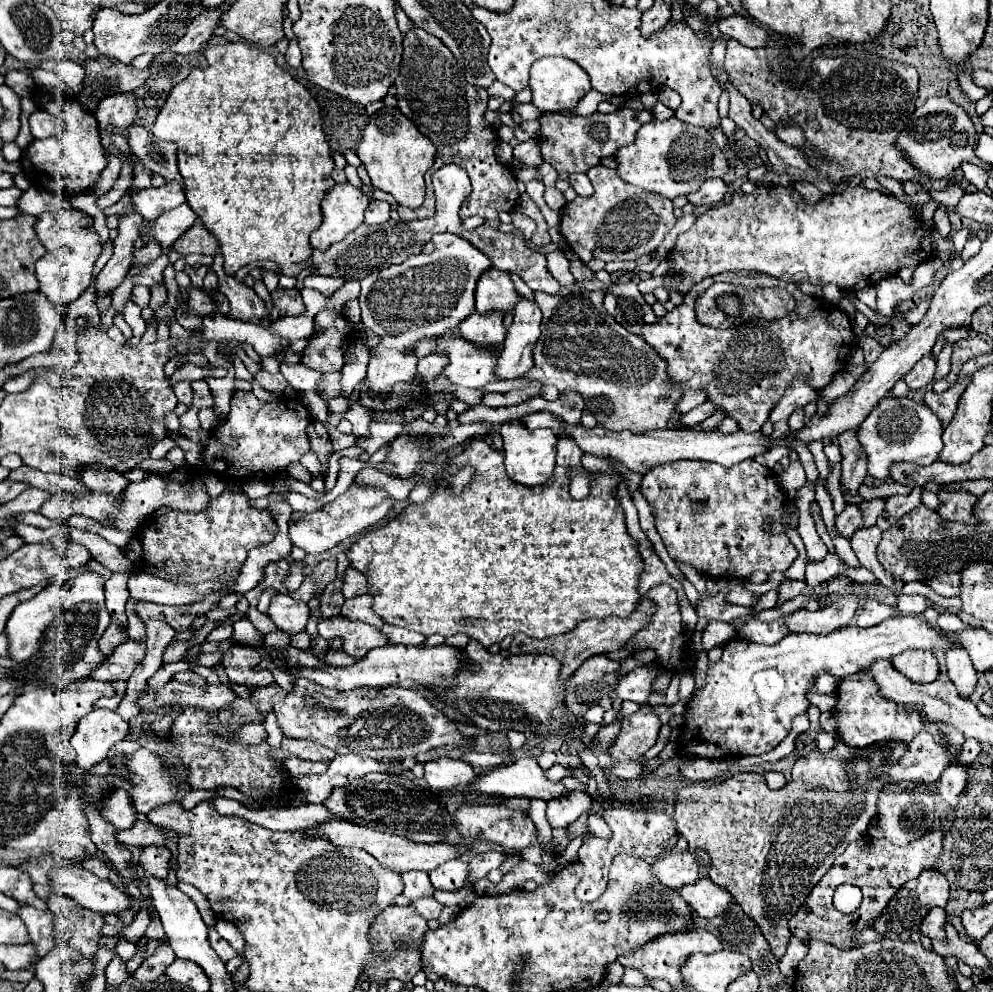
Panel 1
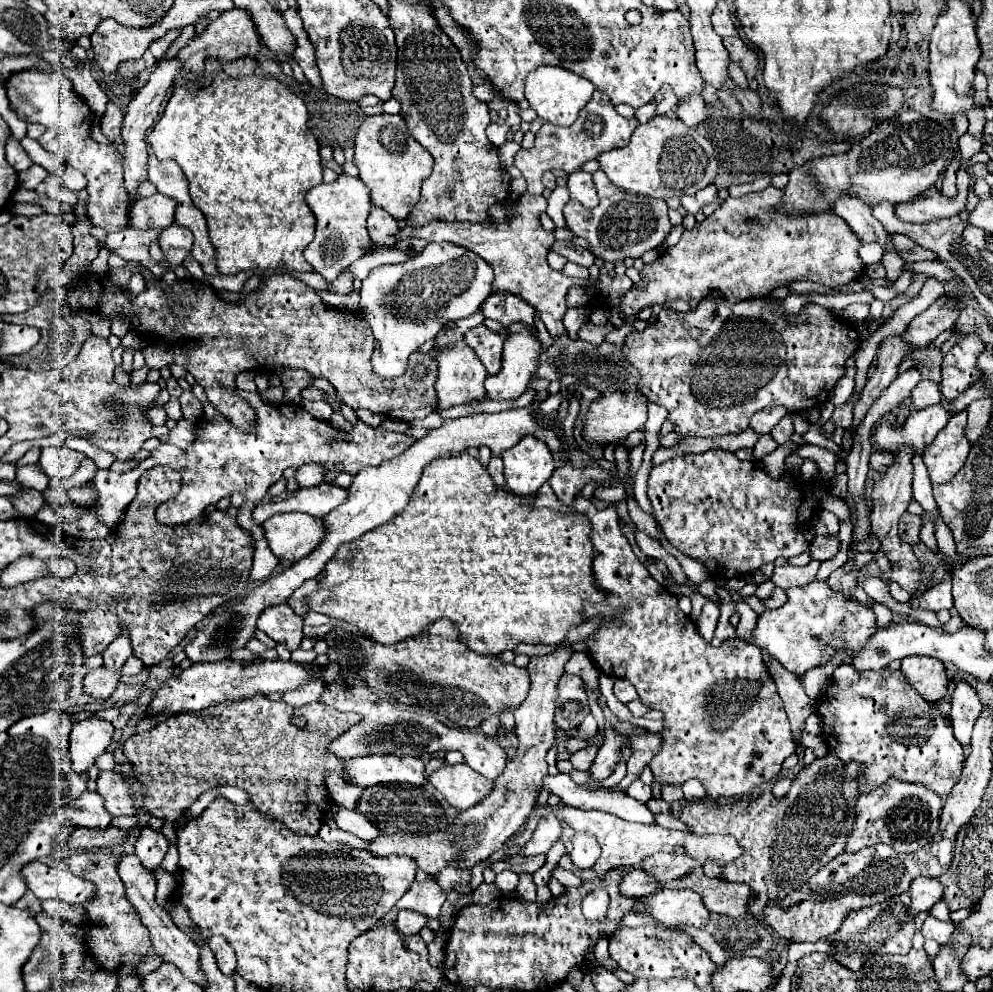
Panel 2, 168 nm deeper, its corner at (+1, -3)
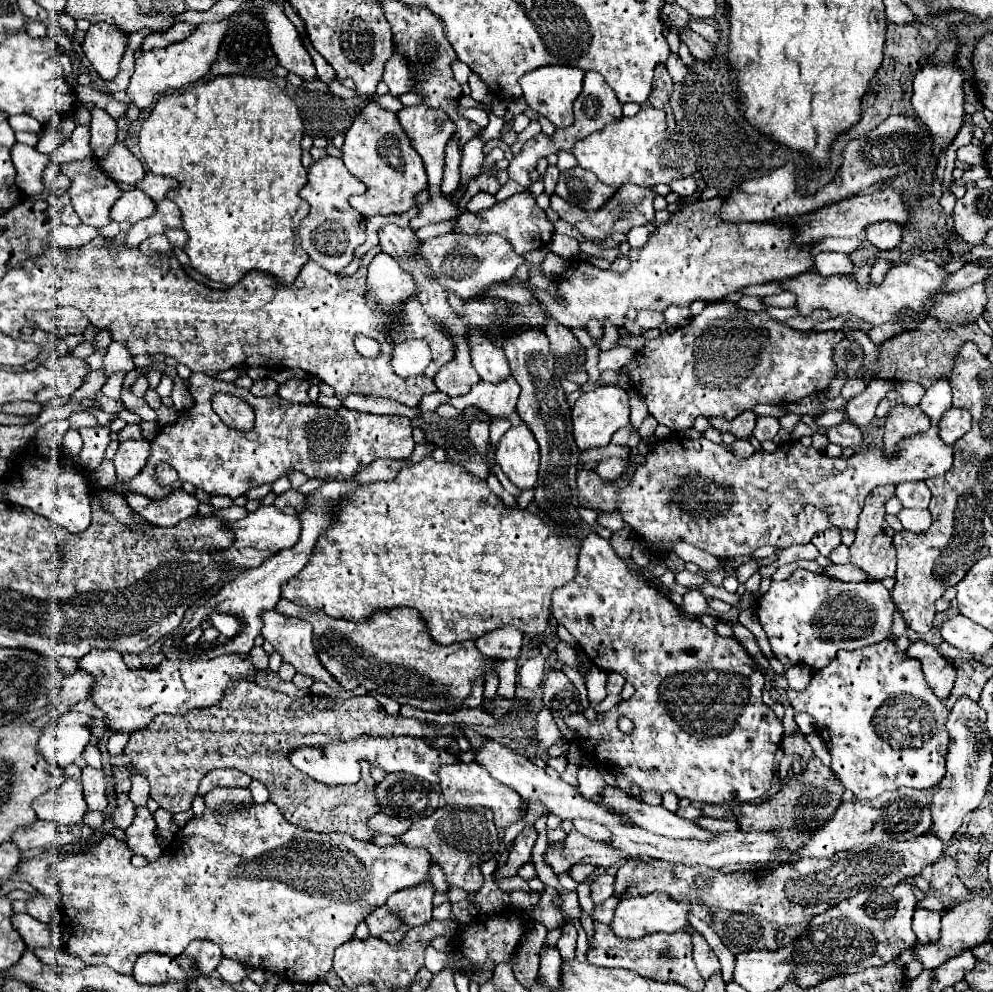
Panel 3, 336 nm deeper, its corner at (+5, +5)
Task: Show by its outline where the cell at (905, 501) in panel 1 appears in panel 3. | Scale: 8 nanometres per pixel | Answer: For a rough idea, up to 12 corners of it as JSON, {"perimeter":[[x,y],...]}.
{"perimeter":[[840,544],[832,553],[834,564],[849,563],[849,547]]}

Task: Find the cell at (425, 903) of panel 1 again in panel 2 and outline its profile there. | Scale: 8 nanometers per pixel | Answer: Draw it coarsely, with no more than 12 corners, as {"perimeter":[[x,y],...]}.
{"perimeter":[[398,911],[392,921],[402,935],[416,935],[428,919],[414,911]]}

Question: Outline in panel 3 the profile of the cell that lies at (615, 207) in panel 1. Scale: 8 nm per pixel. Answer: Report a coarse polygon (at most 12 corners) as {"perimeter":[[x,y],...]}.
{"perimeter":[[632,183],[596,211],[558,195],[550,207],[586,239],[654,223],[656,191]]}

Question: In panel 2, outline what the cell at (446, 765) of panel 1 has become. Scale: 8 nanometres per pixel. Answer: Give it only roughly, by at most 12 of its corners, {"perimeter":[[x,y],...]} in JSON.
{"perimeter":[[466,763],[444,765],[428,781],[458,811],[480,803],[494,781]]}

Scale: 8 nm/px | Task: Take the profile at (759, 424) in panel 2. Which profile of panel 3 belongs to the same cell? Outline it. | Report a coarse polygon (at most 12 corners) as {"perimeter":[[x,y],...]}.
{"perimeter":[[744,411],[732,423],[710,419],[720,433],[732,431],[736,437],[748,437],[756,427],[758,415]]}

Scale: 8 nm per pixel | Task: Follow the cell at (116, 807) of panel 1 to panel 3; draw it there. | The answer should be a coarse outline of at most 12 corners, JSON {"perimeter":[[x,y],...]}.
{"perimeter":[[78,779],[36,799],[40,819],[82,823],[88,805]]}

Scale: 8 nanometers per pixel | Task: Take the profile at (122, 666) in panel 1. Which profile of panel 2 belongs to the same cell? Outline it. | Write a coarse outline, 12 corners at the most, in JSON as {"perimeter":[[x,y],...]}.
{"perimeter":[[92,669],[84,693],[110,699],[118,687],[118,671]]}

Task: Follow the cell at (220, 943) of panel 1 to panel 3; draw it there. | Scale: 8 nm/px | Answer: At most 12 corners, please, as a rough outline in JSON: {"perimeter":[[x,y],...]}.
{"perimeter":[[196,939],[178,957],[180,967],[190,973],[196,963],[206,975],[222,961],[222,951],[208,939]]}

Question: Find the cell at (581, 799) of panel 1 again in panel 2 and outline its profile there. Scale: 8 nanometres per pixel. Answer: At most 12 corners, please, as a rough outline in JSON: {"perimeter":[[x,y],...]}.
{"perimeter":[[554,815],[540,819],[532,839],[520,855],[548,853],[562,835]]}

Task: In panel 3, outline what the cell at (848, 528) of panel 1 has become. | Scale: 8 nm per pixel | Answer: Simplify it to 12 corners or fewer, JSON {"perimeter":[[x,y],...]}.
{"perimeter":[[812,543],[790,547],[776,557],[772,565],[760,567],[762,577],[778,567],[800,559],[818,559]]}

